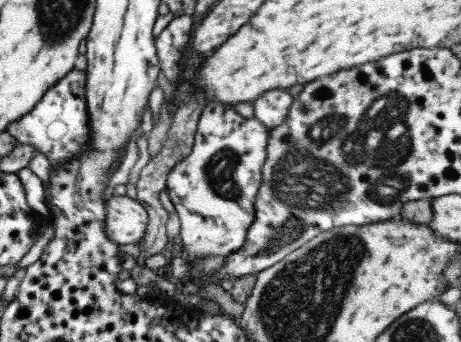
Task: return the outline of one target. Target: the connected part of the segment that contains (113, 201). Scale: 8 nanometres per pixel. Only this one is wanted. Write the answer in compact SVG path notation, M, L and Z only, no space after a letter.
M126 195L112 196L105 202L103 227L108 240L116 245L137 244L147 223L145 208Z

